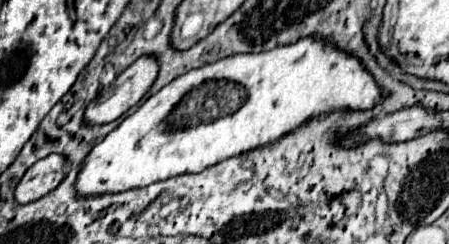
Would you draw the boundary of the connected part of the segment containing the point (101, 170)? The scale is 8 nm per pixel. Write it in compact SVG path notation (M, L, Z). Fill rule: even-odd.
M305 37L293 45L283 45L273 51L225 57L175 77L159 93L151 95L133 115L127 115L119 127L97 143L83 159L75 179L75 193L77 197L99 197L147 187L173 175L199 173L227 157L267 145L313 117L341 107L371 109L381 97L381 89L373 77L365 73L363 65L357 65L353 57L345 57L345 53L333 49L329 41L313 41L313 37Z

